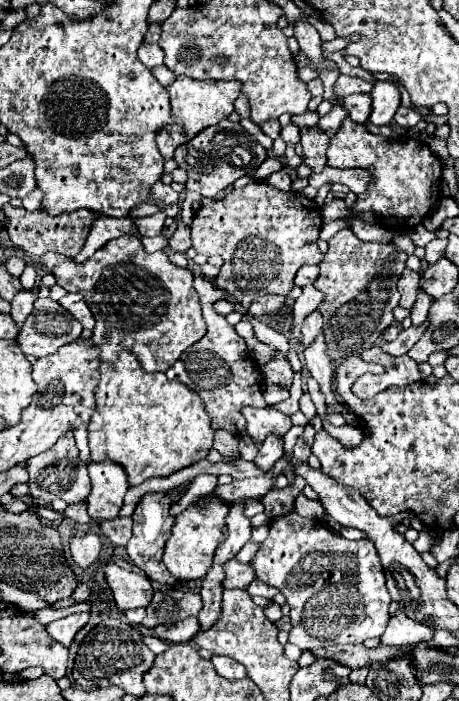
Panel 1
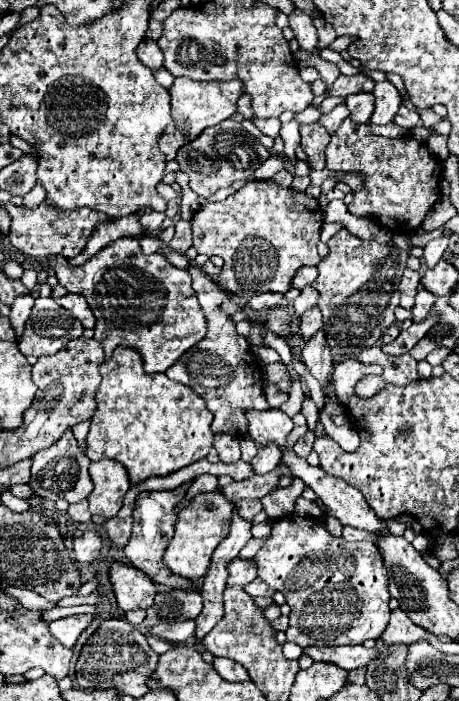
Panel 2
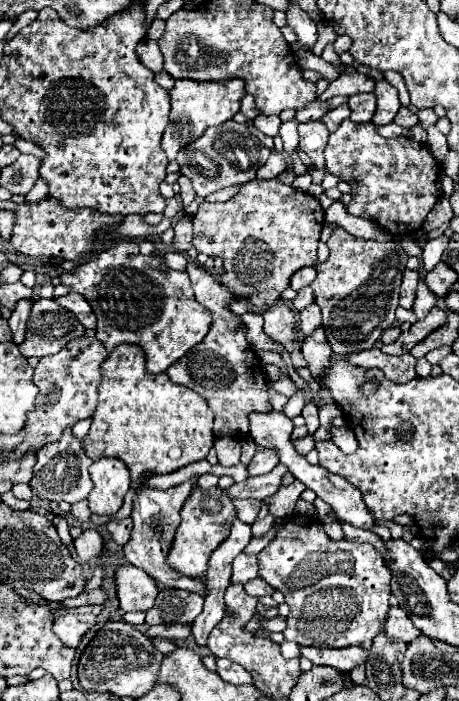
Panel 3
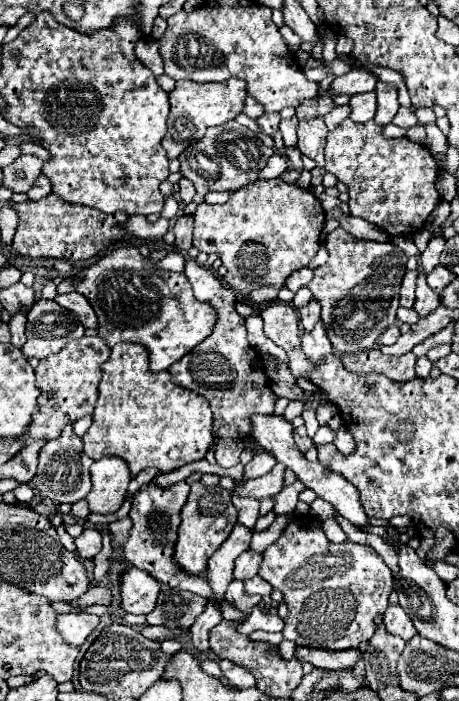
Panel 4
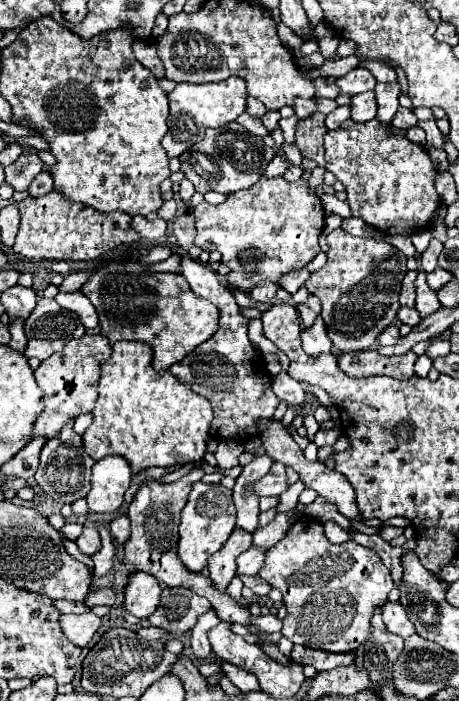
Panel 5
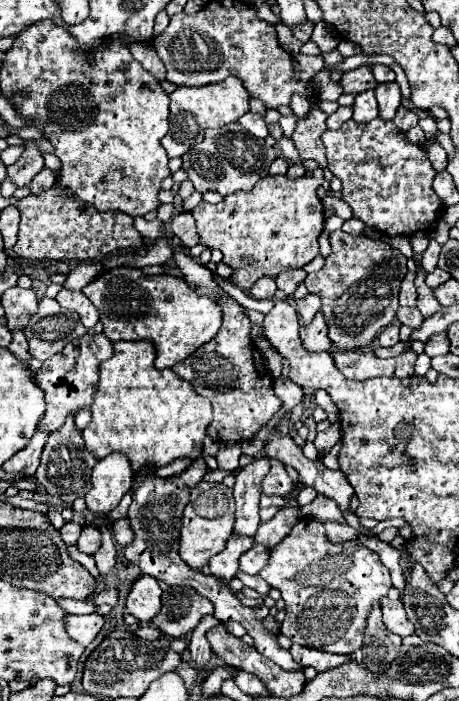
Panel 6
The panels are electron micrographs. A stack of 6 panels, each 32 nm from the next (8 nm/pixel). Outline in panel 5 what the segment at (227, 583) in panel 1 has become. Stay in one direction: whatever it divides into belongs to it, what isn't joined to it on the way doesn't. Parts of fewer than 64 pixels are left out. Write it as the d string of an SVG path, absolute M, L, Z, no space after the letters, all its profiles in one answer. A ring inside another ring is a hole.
M252 546L242 556L238 556L236 564L238 564L236 576L256 576L258 570L262 568L262 564L264 564L264 550Z

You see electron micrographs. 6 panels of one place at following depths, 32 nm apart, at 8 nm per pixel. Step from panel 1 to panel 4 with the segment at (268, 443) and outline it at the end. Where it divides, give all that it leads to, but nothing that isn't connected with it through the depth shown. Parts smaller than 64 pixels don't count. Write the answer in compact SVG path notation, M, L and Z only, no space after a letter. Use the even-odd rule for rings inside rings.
M256 452L254 458L246 464L246 476L244 476L244 478L264 476L264 474L268 474L268 472L274 468L276 462L278 462L278 460L276 460L272 454L268 454L268 452Z

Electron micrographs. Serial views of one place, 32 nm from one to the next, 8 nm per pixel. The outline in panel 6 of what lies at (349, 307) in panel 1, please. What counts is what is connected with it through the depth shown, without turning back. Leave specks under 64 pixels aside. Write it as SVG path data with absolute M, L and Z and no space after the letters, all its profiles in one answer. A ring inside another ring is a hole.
M342 230L330 234L332 252L322 270L304 282L308 292L322 298L322 314L328 324L328 336L336 350L368 348L374 338L394 320L398 310L400 282L406 276L406 256L382 240L352 236Z

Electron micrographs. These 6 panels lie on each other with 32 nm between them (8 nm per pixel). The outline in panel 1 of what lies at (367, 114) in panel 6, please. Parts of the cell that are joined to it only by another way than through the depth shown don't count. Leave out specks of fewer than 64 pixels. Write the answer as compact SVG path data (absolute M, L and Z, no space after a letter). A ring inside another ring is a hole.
M352 94L352 96L342 98L342 106L348 110L348 118L360 124L364 124L370 116L370 110L372 110L370 102L372 100L368 94Z

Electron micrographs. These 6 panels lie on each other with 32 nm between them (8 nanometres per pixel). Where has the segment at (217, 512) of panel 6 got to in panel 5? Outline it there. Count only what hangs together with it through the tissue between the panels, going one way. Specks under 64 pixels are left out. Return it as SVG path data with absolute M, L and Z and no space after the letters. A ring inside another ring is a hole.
M194 482L188 502L182 510L180 540L178 540L178 558L190 572L202 572L208 558L220 550L236 526L236 508L232 504L232 490L222 484L202 484Z

